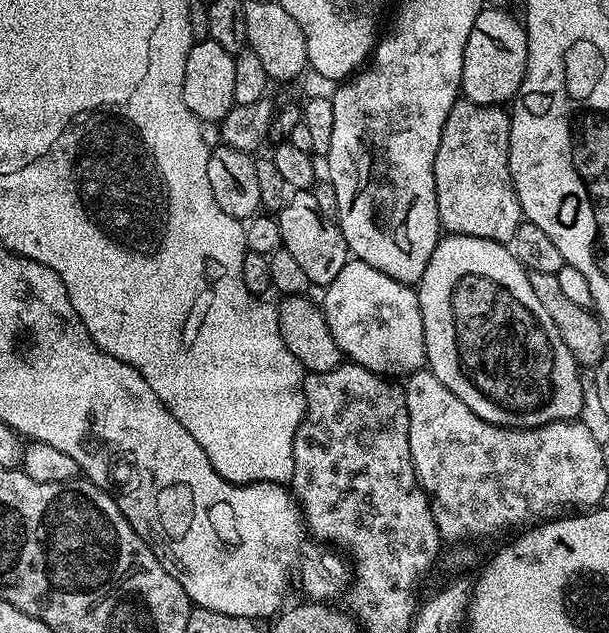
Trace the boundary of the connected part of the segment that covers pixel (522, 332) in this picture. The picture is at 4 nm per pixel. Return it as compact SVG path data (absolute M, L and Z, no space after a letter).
M447 234L440 237L437 248L433 248L433 256L429 256L429 264L425 264L425 272L417 284L417 293L425 336L426 369L431 370L433 376L437 376L437 380L441 380L441 384L445 384L445 388L449 388L449 392L453 392L453 396L457 396L457 400L461 400L461 404L469 408L469 412L473 412L478 418L494 426L523 430L533 430L536 426L544 426L550 422L569 422L582 415L579 414L583 410L583 382L579 379L581 367L575 361L573 352L565 348L565 340L561 340L557 327L549 317L549 312L545 312L541 300L537 300L537 295L533 293L527 269L516 260L514 253L504 243L460 234Z

